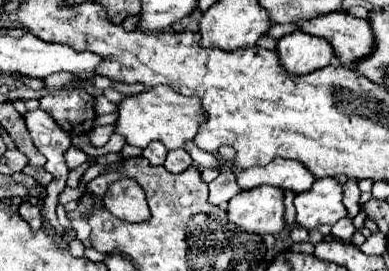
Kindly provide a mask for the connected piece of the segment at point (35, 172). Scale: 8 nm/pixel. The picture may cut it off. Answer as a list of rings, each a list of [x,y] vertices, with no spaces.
[[[25,165],[25,167],[23,167],[23,173],[25,173],[25,175],[31,175],[39,185],[47,185],[47,183],[53,179],[53,175],[51,175],[49,171],[45,171],[45,167]]]

